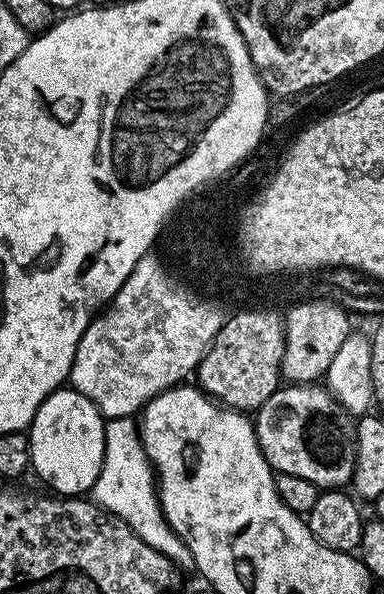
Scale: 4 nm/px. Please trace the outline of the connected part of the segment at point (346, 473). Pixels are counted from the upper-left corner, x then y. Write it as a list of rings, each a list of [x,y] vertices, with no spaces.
[[[319,383],[284,384],[254,414],[257,443],[275,473],[301,475],[320,490],[350,486],[355,470],[356,418]]]

